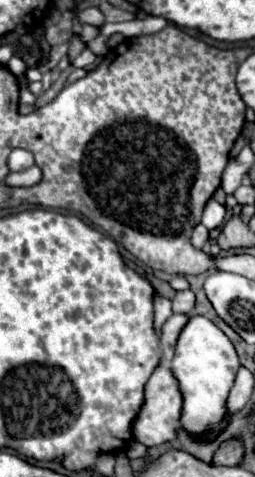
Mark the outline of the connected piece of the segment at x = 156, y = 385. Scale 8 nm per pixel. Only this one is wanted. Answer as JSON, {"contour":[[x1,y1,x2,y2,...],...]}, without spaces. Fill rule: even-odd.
{"contour":[[158,365,144,385,144,405,140,407,140,413,136,413,136,421,132,421,132,439,144,441,146,447,168,443,176,437,176,431,180,429,180,411,182,395,178,389,178,381,168,367]]}

